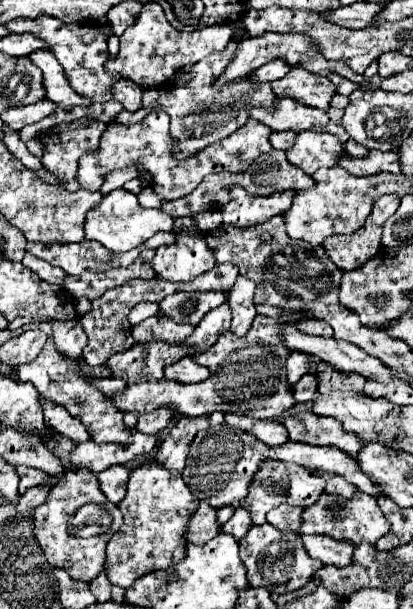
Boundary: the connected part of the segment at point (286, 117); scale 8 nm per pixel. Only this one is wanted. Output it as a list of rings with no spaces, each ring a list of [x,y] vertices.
[[[276,98],[274,112],[268,112],[262,108],[252,108],[250,114],[254,120],[270,126],[276,132],[282,132],[282,130],[292,130],[296,134],[300,134],[304,130],[330,132],[344,142],[350,156],[364,158],[368,154],[368,150],[364,146],[358,146],[354,142],[354,138],[350,138],[350,134],[346,134],[346,130],[342,126],[342,110],[330,108],[326,112],[326,110],[318,110],[318,108],[306,108],[290,98]]]

